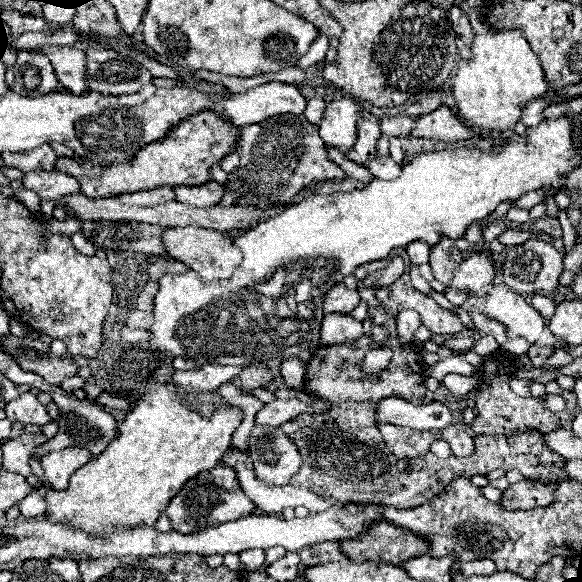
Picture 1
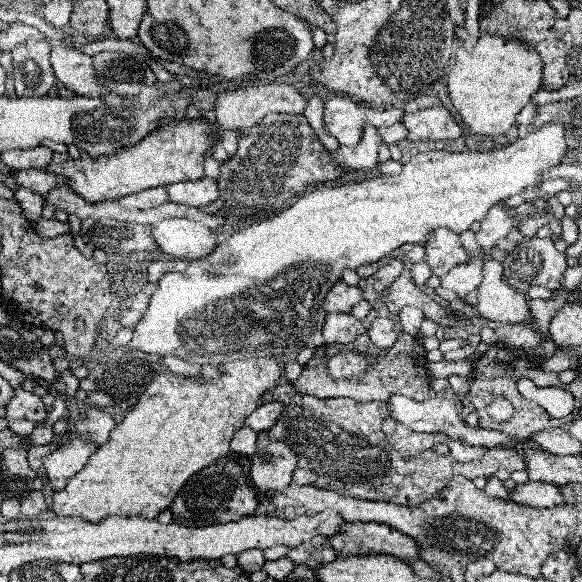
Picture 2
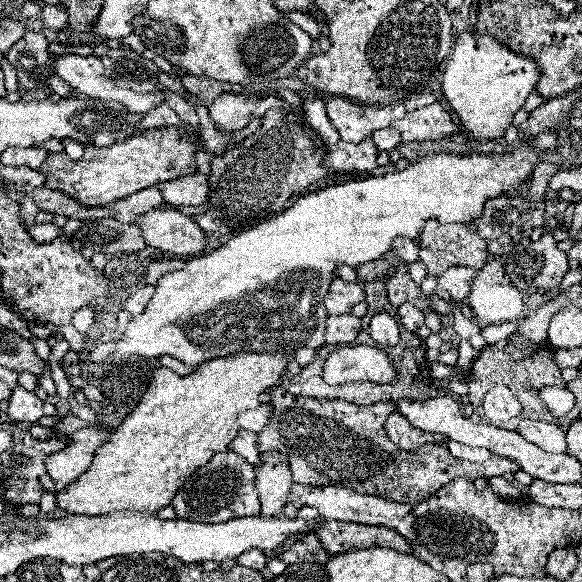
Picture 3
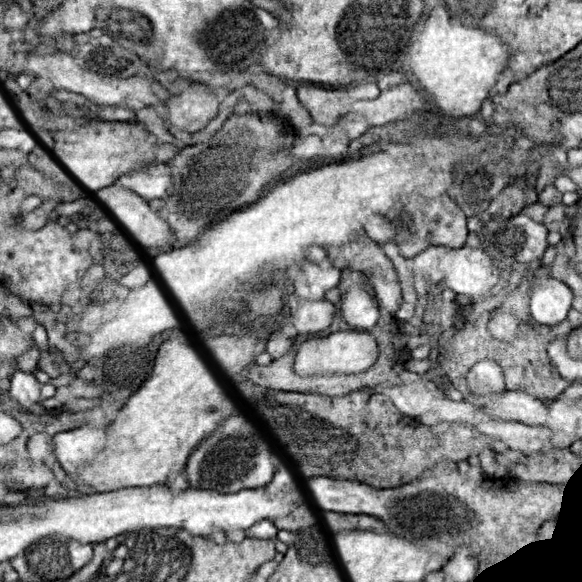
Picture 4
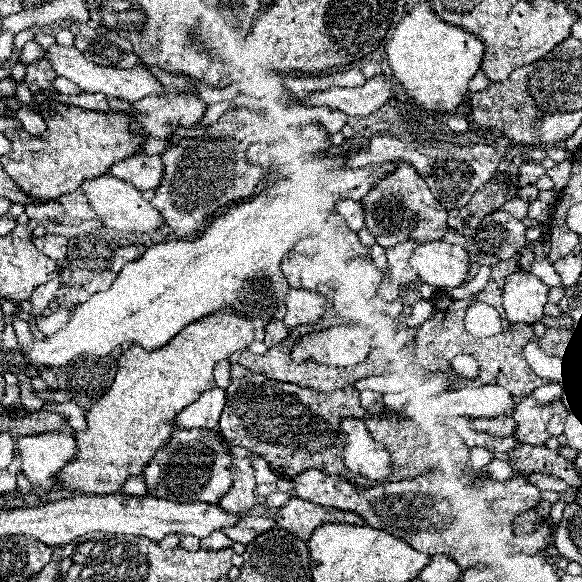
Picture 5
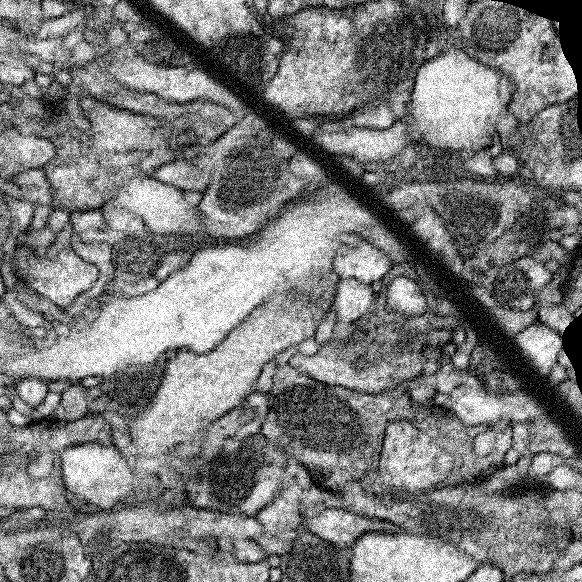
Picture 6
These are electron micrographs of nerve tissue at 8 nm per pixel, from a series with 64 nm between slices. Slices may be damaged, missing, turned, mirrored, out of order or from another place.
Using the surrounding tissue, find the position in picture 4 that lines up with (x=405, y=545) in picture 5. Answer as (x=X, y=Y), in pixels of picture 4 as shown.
(x=422, y=546)

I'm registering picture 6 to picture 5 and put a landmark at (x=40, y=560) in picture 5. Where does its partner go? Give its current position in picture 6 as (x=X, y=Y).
(x=77, y=571)

